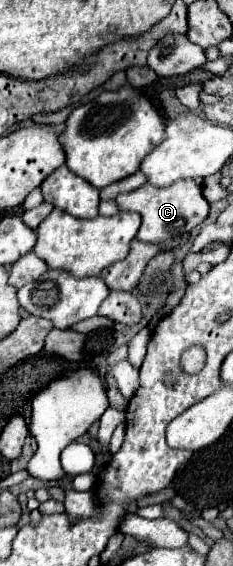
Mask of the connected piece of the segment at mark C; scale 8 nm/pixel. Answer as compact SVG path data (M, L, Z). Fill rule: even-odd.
M177 180L167 188L157 188L157 186L145 184L139 190L119 194L115 198L115 202L117 202L119 210L129 210L129 212L141 214L143 222L141 222L141 228L137 232L137 240L151 242L151 244L159 244L159 242L171 240L177 234L191 232L209 214L209 204L203 198L201 186L197 186L193 180Z

